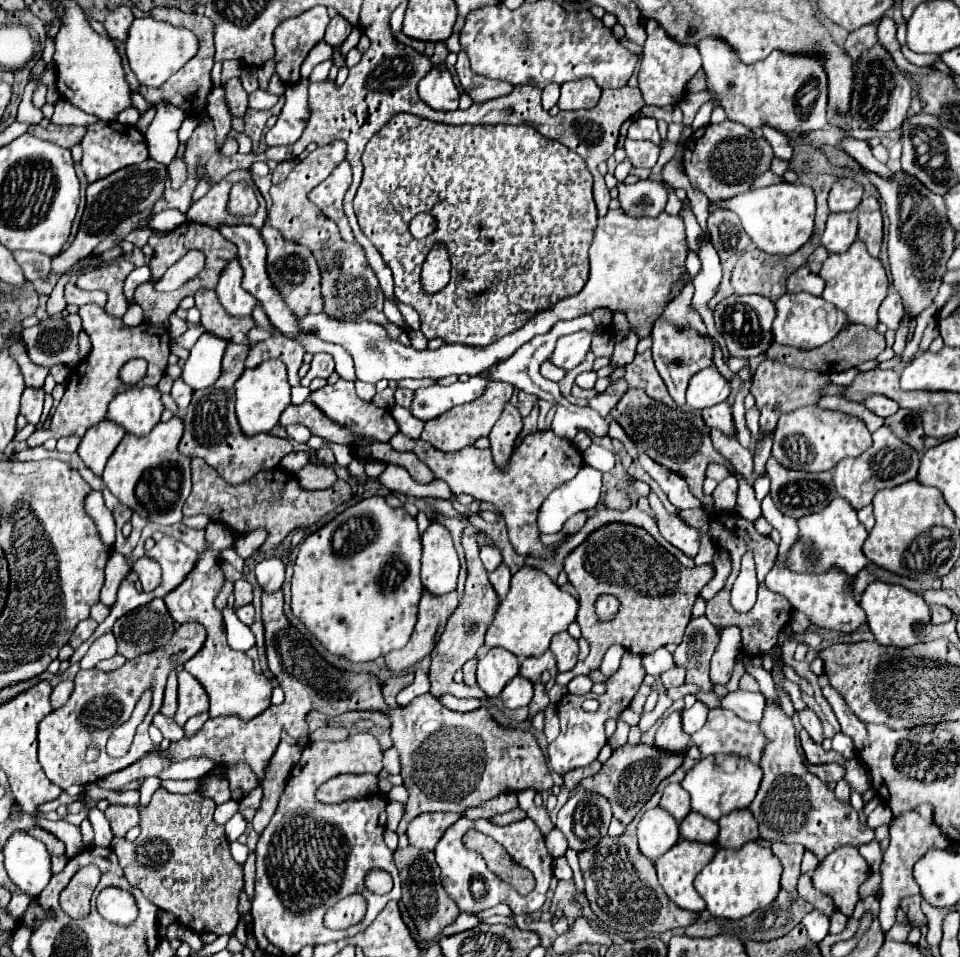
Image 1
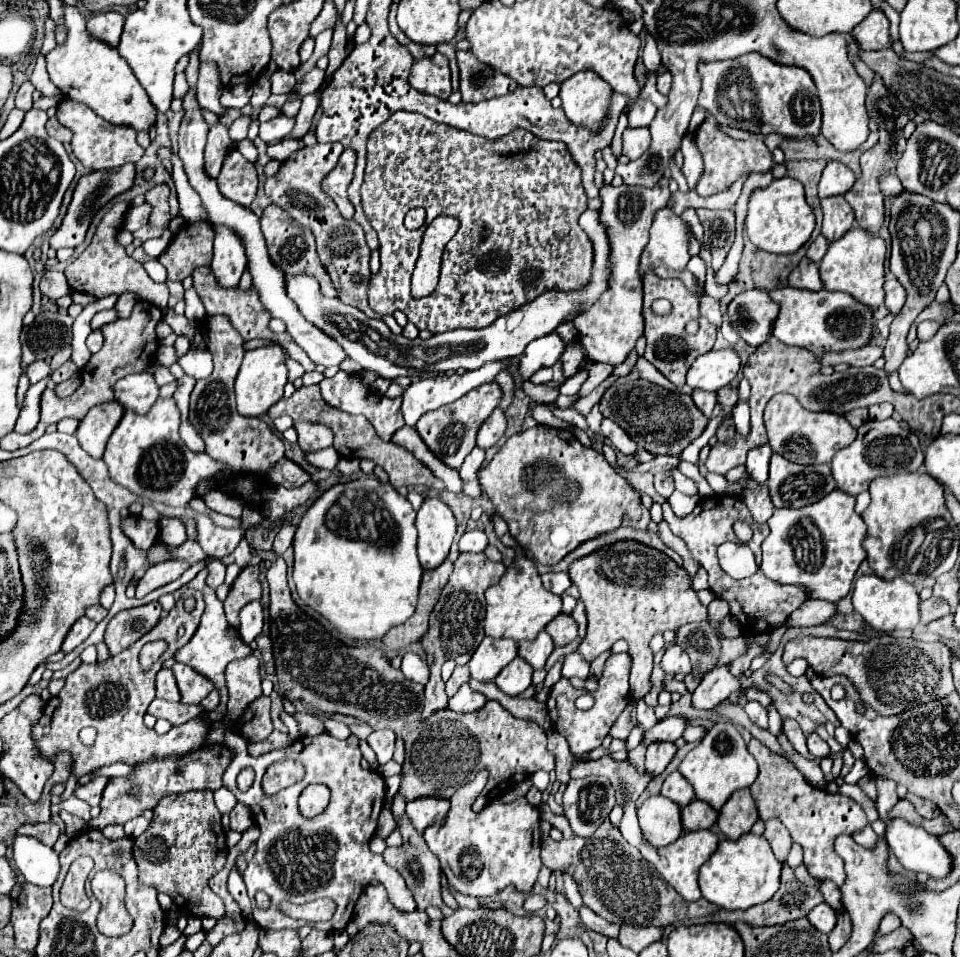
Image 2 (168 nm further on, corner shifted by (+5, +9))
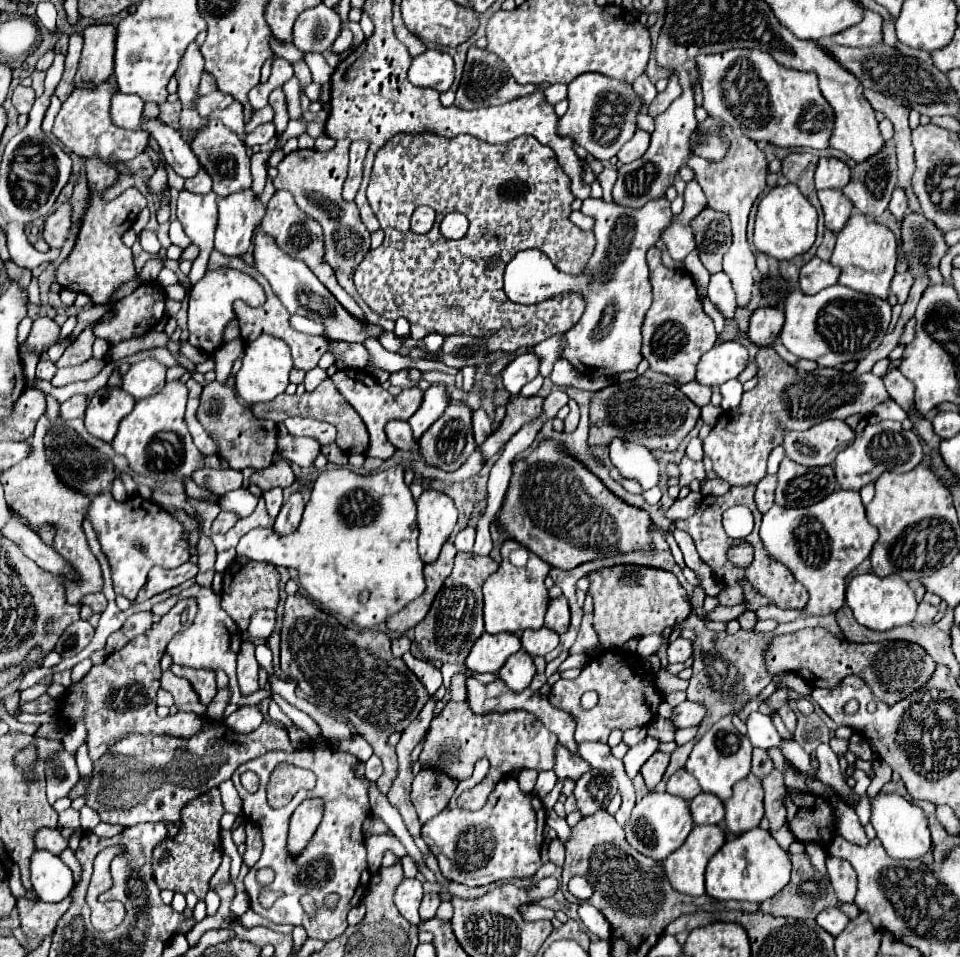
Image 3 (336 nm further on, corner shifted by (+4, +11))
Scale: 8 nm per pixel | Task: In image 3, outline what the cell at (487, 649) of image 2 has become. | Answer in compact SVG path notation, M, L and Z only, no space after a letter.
M483 632L483 636L473 644L469 656L465 658L465 666L473 672L499 672L505 660L519 650L521 640L517 634Z

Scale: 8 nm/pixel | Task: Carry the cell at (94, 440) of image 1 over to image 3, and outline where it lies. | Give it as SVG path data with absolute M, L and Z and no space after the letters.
M101 388L89 398L89 406L85 412L85 426L87 430L105 440L111 442L117 434L119 422L133 410L135 398L123 388Z

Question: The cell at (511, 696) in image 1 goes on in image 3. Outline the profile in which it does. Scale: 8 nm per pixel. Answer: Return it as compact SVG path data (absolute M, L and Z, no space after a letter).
M523 650L515 652L515 656L511 656L511 658L503 664L503 668L499 670L499 678L501 678L513 692L525 690L525 688L531 684L533 676L535 676L533 658L531 658L527 652L523 652Z

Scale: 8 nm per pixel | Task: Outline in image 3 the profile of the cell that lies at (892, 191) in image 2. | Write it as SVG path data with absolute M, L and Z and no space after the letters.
M895 188L893 198L891 198L891 202L889 202L889 210L891 210L891 214L895 216L897 222L901 222L901 218L909 212L909 210L907 210L907 196L905 196L905 192L903 192L901 188Z

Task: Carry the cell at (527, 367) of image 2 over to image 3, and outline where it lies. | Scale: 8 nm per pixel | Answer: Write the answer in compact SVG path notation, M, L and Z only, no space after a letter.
M527 352L527 354L515 356L513 362L501 372L503 388L511 396L517 396L521 392L521 388L537 376L537 370L539 370L539 358L535 354Z

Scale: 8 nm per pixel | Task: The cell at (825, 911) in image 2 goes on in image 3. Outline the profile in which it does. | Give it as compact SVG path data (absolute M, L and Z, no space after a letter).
M827 908L817 916L817 924L827 930L831 936L839 936L839 932L843 932L843 928L849 924L849 918L841 912L841 908Z

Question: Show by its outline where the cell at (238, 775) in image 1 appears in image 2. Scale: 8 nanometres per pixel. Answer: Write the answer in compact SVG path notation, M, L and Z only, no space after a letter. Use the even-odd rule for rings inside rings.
M226 730L224 738L226 748L234 752L230 766L224 772L224 786L231 790L238 802L250 806L252 816L256 826L260 828L260 838L256 842L256 852L252 860L248 862L248 868L242 872L242 878L248 888L248 896L254 898L258 890L266 892L272 898L272 904L268 910L260 910L252 906L252 918L254 922L264 928L264 930L298 930L300 924L296 920L288 918L284 912L278 910L278 904L288 900L294 904L304 904L316 898L332 898L338 908L332 920L328 922L316 922L312 924L318 930L344 930L346 924L352 918L352 910L360 894L366 890L370 882L380 882L388 890L390 902L406 912L412 912L416 908L416 902L410 894L410 890L404 884L404 878L398 874L398 870L390 868L382 856L374 856L370 850L370 838L376 832L378 826L378 816L384 808L384 798L386 798L386 784L378 772L372 770L362 770L360 760L360 740L358 736L348 736L346 740L338 740L330 736L328 732L322 732L312 738L296 740L284 750L272 750L260 758L252 758L246 750L248 742L232 732ZM288 756L294 756L300 760L306 768L306 774L300 782L280 790L274 796L264 794L260 780L268 766L272 762L284 760ZM250 766L256 772L256 780L250 790L240 792L236 785L238 772ZM308 784L326 784L332 790L332 798L328 808L314 816L314 818L302 818L298 814L298 796ZM262 810L262 818L260 818Z

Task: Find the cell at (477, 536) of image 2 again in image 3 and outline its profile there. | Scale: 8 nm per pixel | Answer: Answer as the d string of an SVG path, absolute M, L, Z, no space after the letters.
M469 524L467 528L463 528L457 536L455 536L455 546L457 550L463 552L471 552L473 550L473 542L475 542L475 528Z

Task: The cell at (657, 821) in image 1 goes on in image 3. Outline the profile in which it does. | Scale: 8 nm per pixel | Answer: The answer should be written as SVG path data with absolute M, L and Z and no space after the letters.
M649 792L641 802L635 804L631 818L625 824L625 838L631 848L661 862L687 840L691 828L693 818L689 812L689 802L679 796L671 796L669 792Z

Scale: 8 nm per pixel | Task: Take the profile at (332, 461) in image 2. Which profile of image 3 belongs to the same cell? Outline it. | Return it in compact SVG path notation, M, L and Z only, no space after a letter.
M279 436L277 452L297 466L313 466L313 460L319 456L319 444L311 438L297 436Z

